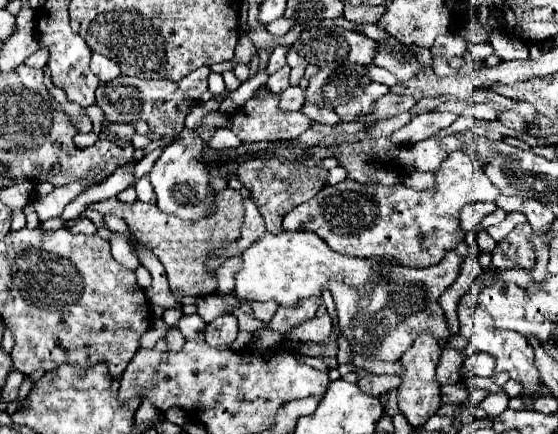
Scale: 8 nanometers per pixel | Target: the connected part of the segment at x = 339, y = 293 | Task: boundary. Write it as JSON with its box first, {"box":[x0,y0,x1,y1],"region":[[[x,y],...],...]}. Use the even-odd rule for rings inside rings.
{"box":[329,250,461,360],"region":[[[453,250],[445,254],[445,258],[429,268],[407,268],[407,266],[387,266],[381,268],[381,280],[373,290],[367,292],[367,306],[361,306],[361,294],[353,286],[345,286],[339,282],[329,284],[329,290],[337,304],[339,326],[359,354],[377,358],[377,360],[399,360],[401,354],[413,344],[415,336],[421,332],[431,332],[437,340],[449,338],[449,328],[445,322],[443,308],[439,304],[439,296],[455,282],[461,272],[461,262]]]}

